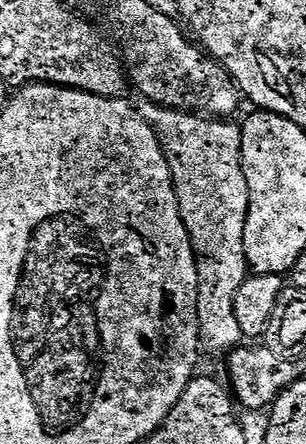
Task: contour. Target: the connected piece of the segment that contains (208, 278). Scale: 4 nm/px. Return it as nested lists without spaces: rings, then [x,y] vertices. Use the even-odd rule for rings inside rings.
[[[147,100],[141,101],[138,112],[155,125],[156,135],[172,169],[172,183],[176,185],[176,195],[180,205],[180,215],[188,229],[192,250],[196,254],[198,268],[198,324],[200,325],[200,345],[205,351],[224,350],[231,352],[245,341],[242,328],[238,328],[238,316],[234,316],[234,296],[242,288],[250,271],[244,251],[244,233],[248,216],[248,185],[242,168],[242,136],[240,126],[232,120],[217,120],[212,116],[201,116],[196,112],[185,112],[157,106]]]

